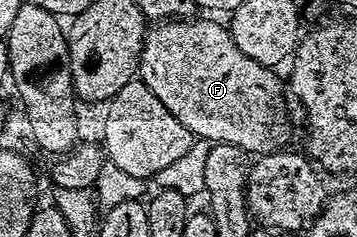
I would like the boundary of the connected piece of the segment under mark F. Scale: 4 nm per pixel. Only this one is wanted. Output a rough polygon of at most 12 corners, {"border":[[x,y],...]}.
{"border":[[155,22],[137,78],[199,140],[290,139],[283,80],[223,24]]}

